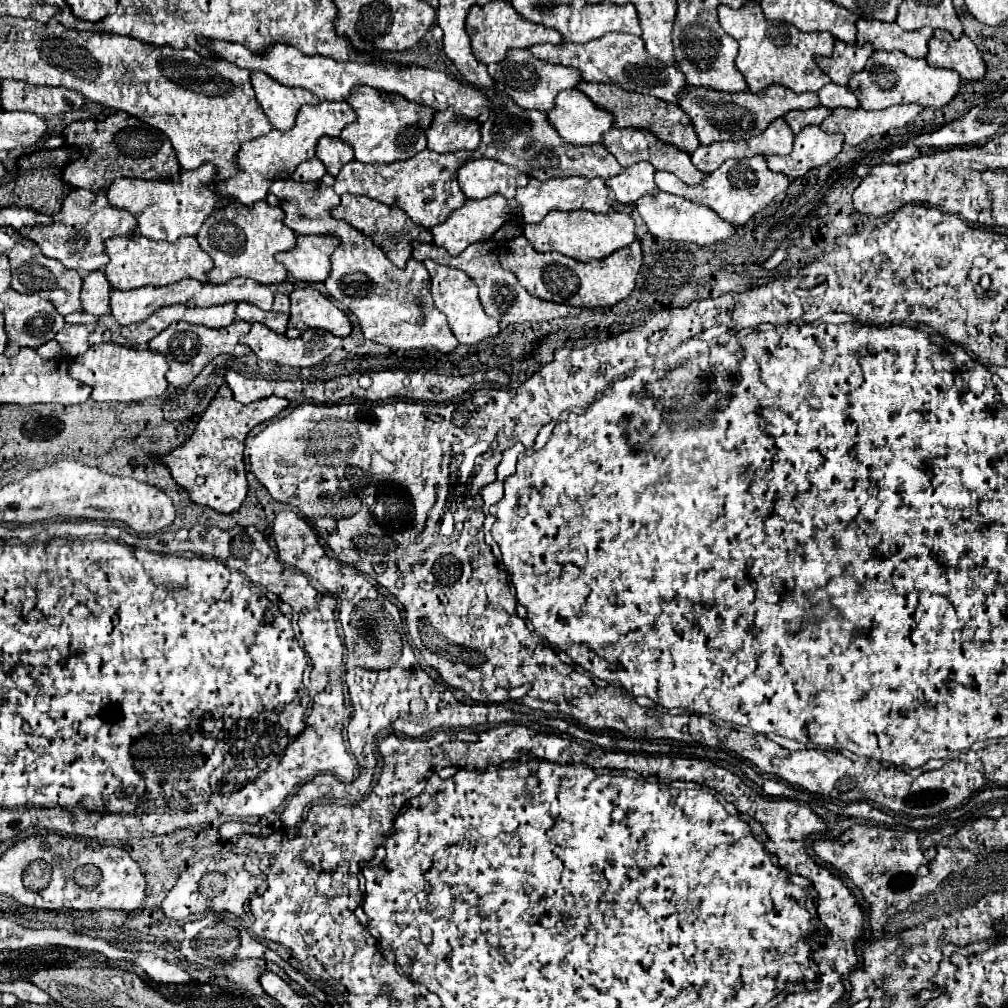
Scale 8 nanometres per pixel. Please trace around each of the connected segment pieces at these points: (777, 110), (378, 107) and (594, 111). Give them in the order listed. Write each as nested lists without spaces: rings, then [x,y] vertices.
[[[686,85],[682,89],[682,93],[678,93],[678,105],[690,117],[700,143],[710,145],[714,141],[750,139],[750,137],[762,133],[766,129],[766,125],[770,125],[770,121],[782,117],[786,111],[816,107],[818,95],[816,93],[794,93],[782,85],[772,85],[760,93],[750,93],[750,91],[724,93],[724,91],[714,91],[708,87]]]
[[[366,85],[354,87],[346,101],[356,111],[356,121],[342,129],[340,139],[346,139],[346,143],[352,145],[358,161],[392,163],[414,157],[414,153],[426,149],[426,127],[430,125],[434,109],[420,109],[420,105],[414,105],[400,95],[388,95]]]
[[[578,89],[558,93],[554,109],[548,111],[548,121],[568,145],[600,143],[602,135],[612,127],[614,117],[598,109]]]

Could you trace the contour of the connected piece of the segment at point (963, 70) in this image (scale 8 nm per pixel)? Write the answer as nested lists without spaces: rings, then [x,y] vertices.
[[[942,29],[934,31],[934,37],[928,43],[926,61],[930,67],[952,69],[962,79],[980,79],[986,73],[982,55],[970,37],[962,35],[960,39],[954,39]]]

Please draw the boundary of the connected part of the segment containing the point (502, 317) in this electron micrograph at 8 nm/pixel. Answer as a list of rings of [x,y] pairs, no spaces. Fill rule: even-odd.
[[[414,241],[412,245],[412,257],[418,261],[424,259],[434,259],[436,263],[444,263],[450,267],[456,267],[460,271],[464,271],[468,277],[472,277],[478,285],[480,291],[480,303],[484,307],[484,311],[498,319],[500,323],[508,325],[508,323],[526,323],[526,321],[552,321],[556,317],[568,317],[568,315],[580,315],[582,309],[578,307],[570,307],[570,305],[558,305],[552,301],[544,301],[538,297],[532,297],[514,277],[514,273],[506,271],[500,263],[498,263],[498,243],[496,241],[482,241],[482,243],[472,243],[466,251],[462,251],[462,255],[454,257],[450,255],[444,247],[432,245],[432,243],[422,243],[422,241]]]

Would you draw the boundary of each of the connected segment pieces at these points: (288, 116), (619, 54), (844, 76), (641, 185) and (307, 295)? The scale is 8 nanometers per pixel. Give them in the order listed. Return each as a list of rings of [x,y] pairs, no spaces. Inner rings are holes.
[[[262,71],[252,73],[252,87],[258,105],[264,109],[268,121],[278,131],[288,131],[294,125],[296,113],[302,105],[318,103],[310,91],[286,87]]]
[[[610,33],[600,37],[598,41],[588,43],[558,43],[558,45],[532,45],[528,49],[536,59],[566,65],[580,71],[582,81],[596,83],[614,83],[626,91],[638,91],[652,97],[658,97],[668,103],[676,103],[676,93],[686,85],[684,75],[674,65],[662,65],[662,61],[650,57],[644,49],[644,41],[640,37],[630,37],[624,33]]]
[[[834,41],[834,53],[830,57],[816,57],[816,63],[834,83],[846,85],[850,75],[866,65],[872,51],[870,43],[846,45],[844,41]]]
[[[634,163],[626,167],[622,173],[618,173],[616,177],[608,179],[606,185],[614,191],[614,195],[618,197],[618,203],[624,203],[624,205],[634,203],[644,193],[656,191],[654,171],[656,169],[650,163]]]
[[[312,287],[294,289],[290,293],[290,321],[286,337],[298,337],[312,327],[332,331],[338,337],[346,337],[352,331],[348,315],[320,291]]]

